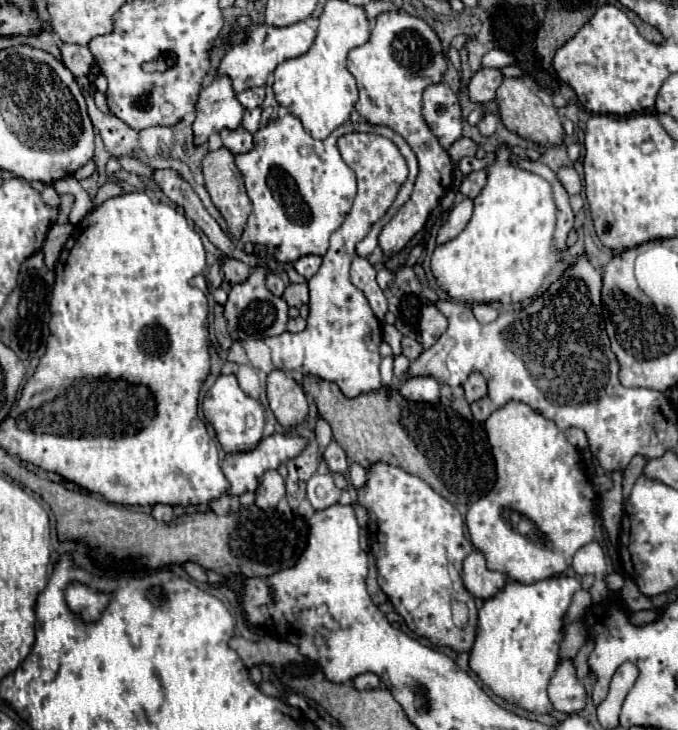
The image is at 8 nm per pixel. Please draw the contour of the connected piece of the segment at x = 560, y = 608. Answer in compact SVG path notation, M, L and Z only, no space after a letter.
M555 576L535 584L509 582L493 598L485 600L478 611L477 638L471 650L471 670L487 684L497 696L507 702L513 702L529 712L547 714L551 712L551 702L547 698L547 680L553 676L559 664L559 640L563 638L563 616L571 604L573 594L581 588L577 578Z

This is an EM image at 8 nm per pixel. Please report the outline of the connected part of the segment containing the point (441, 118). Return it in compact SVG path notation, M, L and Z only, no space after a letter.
M437 82L425 88L423 92L423 116L437 136L439 144L447 150L453 142L461 138L463 132L463 118L461 106L451 88L445 82Z

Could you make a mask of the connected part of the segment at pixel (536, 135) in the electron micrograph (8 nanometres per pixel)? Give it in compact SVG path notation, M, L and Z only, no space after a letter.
M505 78L503 84L497 88L497 104L499 116L505 128L519 134L525 140L531 140L541 146L559 146L565 140L565 132L561 126L561 118L555 108L545 106L541 98L521 80L521 78Z

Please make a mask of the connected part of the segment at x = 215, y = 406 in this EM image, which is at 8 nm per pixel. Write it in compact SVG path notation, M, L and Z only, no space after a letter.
M221 374L215 384L209 388L209 392L203 398L203 414L207 418L207 422L215 428L217 440L221 442L223 450L227 454L235 454L235 452L249 452L253 448L257 448L257 444L263 438L263 426L265 426L265 412L259 400L255 400L253 396L245 394L239 384L237 378L225 376Z

